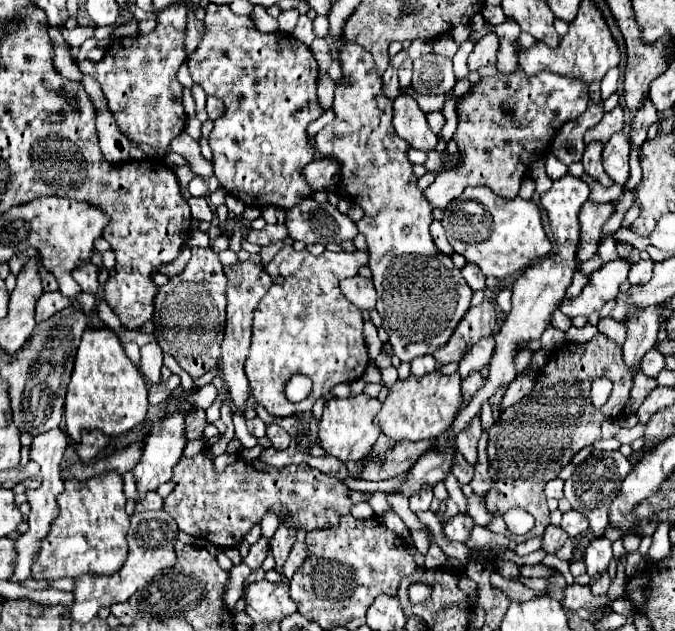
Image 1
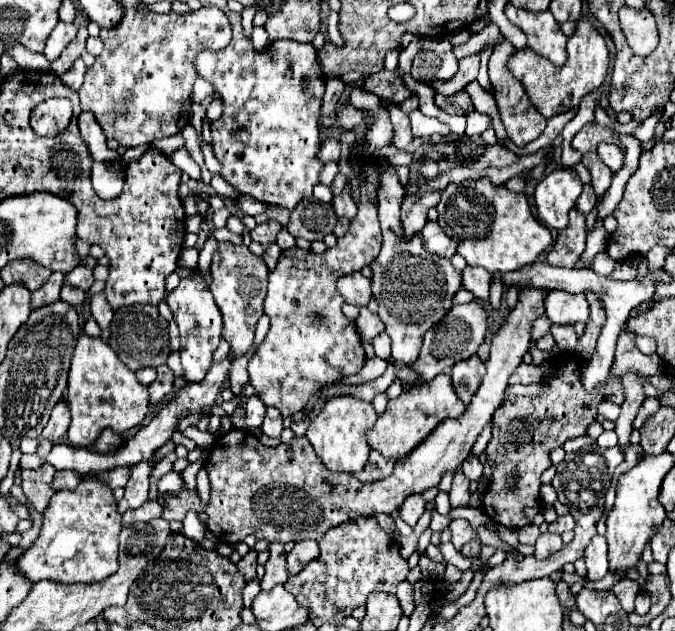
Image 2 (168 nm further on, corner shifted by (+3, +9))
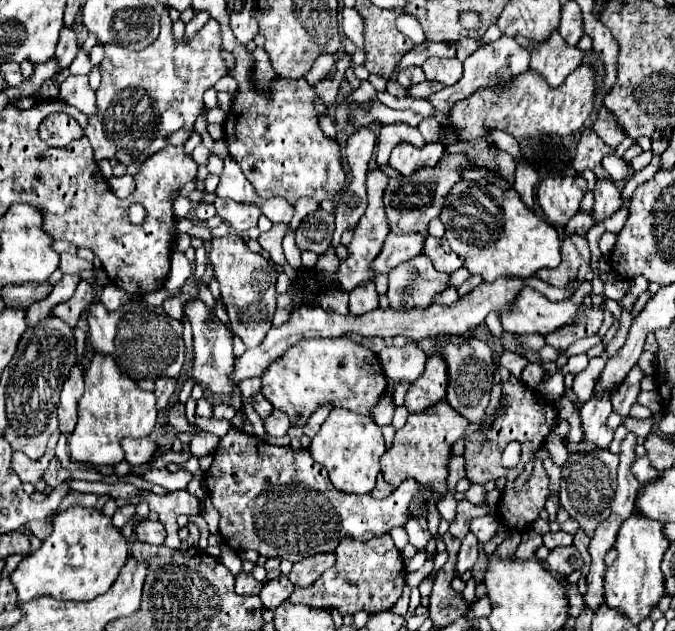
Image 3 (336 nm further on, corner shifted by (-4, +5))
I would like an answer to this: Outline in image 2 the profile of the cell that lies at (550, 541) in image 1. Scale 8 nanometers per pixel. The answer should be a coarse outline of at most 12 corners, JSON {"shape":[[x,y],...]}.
{"shape":[[559,534],[539,536],[535,558],[545,560],[563,548]]}

